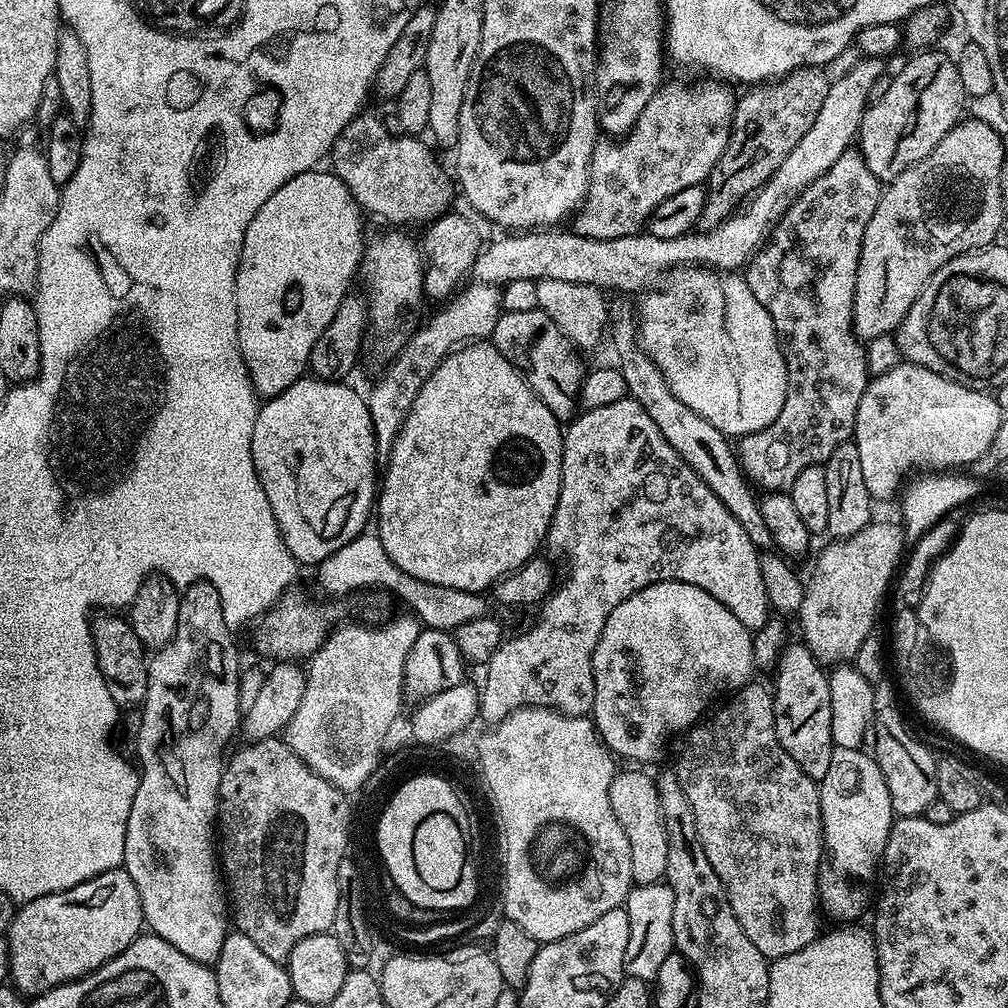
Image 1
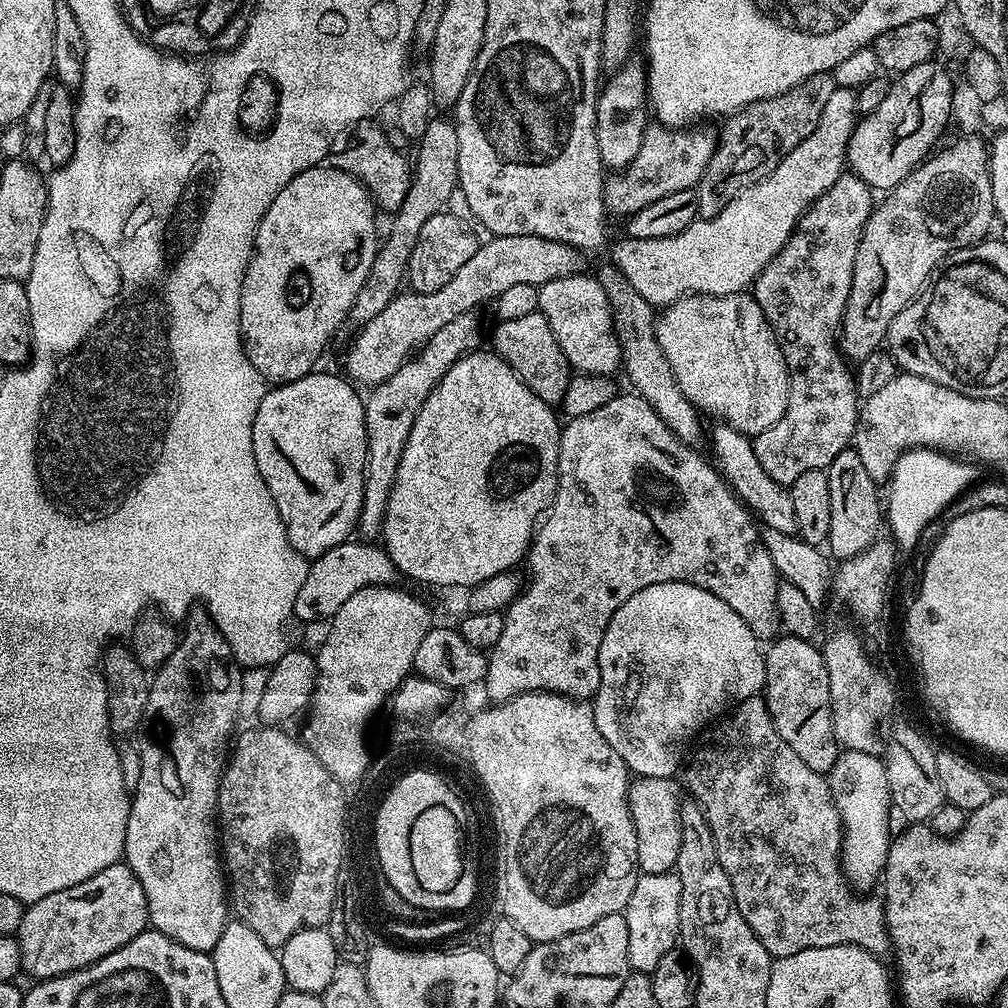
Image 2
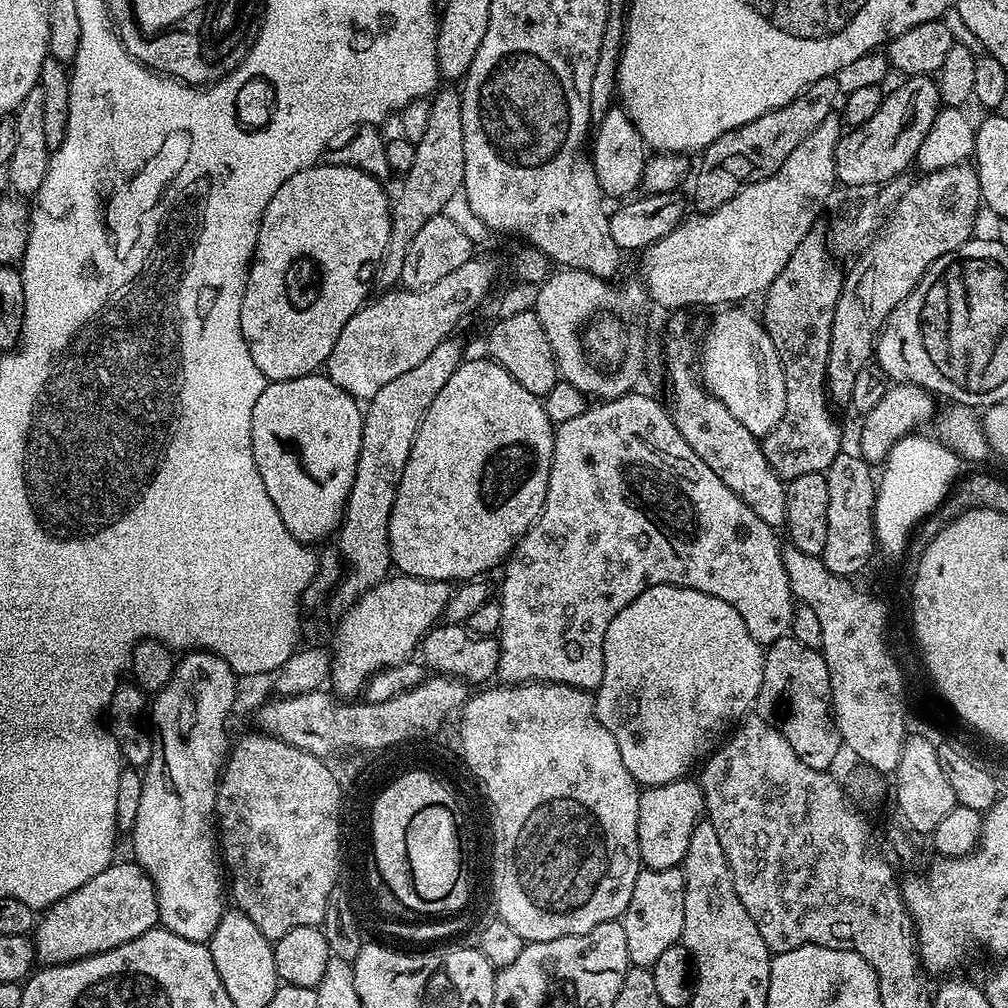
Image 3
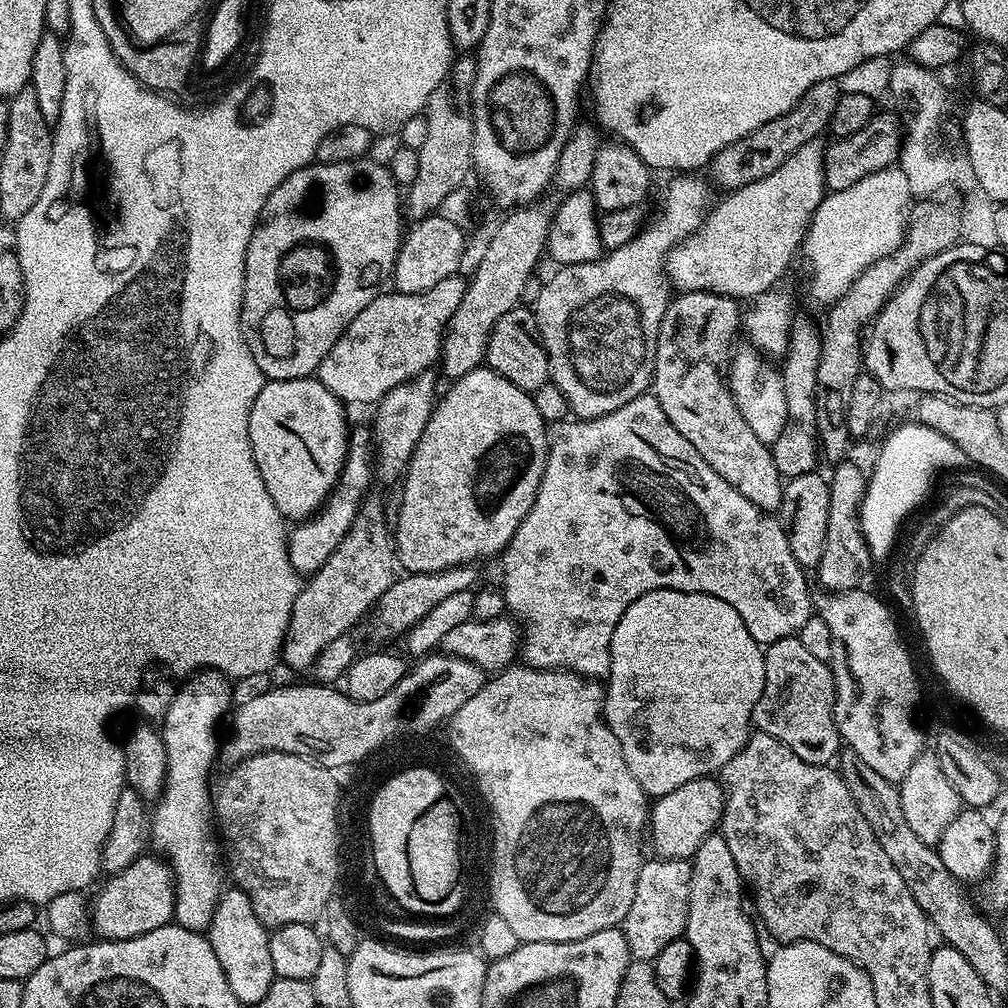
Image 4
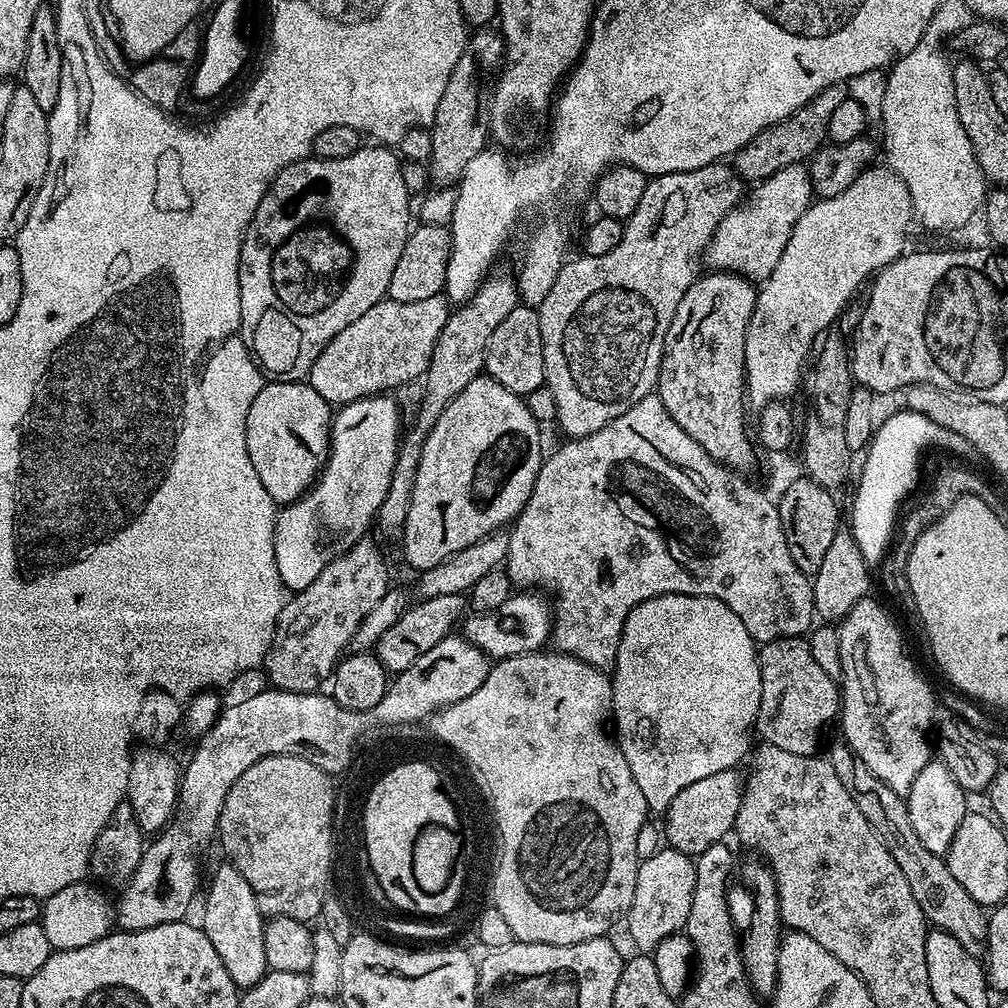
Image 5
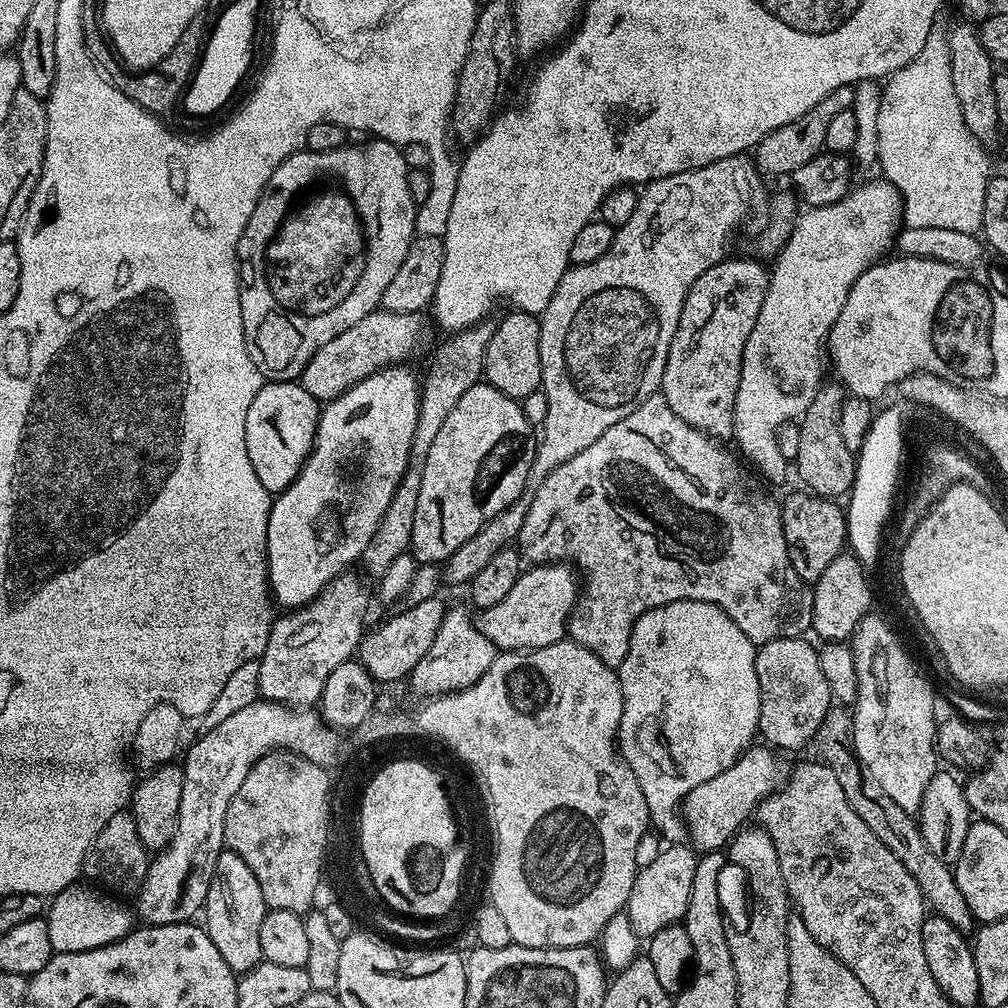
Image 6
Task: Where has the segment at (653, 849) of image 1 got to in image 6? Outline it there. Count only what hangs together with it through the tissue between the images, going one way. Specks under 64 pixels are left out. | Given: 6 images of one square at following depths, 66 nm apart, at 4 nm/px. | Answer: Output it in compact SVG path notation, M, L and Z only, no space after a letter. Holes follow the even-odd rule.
M749 747L739 760L722 770L722 774L714 774L710 782L694 786L694 790L690 790L690 794L684 800L682 824L688 827L687 839L697 853L721 851L732 837L749 823L750 817L761 802L785 783L786 768L784 772L779 758L776 757L779 755L771 747L756 747Z

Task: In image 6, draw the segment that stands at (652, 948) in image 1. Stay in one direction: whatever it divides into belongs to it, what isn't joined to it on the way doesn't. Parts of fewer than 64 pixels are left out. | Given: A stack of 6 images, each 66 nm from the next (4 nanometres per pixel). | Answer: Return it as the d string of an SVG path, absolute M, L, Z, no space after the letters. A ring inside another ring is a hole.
M687 843L684 844L661 847L658 858L636 873L626 915L638 938L658 934L658 930L666 930L666 926L679 924L684 919L686 906L690 906L690 890L694 887L694 870L698 859L697 853Z

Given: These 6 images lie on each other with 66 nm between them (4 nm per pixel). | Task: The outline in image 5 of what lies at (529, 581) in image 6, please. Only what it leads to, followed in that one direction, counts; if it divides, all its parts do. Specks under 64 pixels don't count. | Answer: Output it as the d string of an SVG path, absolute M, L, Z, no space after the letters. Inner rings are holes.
M520 590L509 600L502 602L498 610L469 615L462 624L464 639L478 646L478 650L485 652L493 661L541 651L549 643L552 635L554 608L549 601L547 604L540 596L543 595L532 590Z

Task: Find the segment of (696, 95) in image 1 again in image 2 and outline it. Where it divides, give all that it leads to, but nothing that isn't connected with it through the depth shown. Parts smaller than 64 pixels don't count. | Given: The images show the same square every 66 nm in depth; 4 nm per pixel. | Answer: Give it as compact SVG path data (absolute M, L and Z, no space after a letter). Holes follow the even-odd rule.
M692 126L687 130L655 127L645 127L644 141L634 162L607 177L604 186L604 207L611 215L613 212L621 218L630 217L638 210L650 206L650 202L666 198L666 194L686 192L699 185L702 174L716 149L717 133L696 128L700 126Z

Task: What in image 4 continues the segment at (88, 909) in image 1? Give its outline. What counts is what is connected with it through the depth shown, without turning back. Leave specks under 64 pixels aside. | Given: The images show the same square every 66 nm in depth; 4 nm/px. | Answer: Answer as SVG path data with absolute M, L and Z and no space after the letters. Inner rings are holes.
M143 854L128 868L109 875L96 901L90 904L90 928L102 940L129 940L164 924L173 923L176 914L176 885L172 869L159 855Z

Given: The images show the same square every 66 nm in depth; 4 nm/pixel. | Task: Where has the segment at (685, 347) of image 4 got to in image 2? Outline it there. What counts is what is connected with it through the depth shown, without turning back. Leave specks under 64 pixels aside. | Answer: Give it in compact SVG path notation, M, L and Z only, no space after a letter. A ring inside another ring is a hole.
M723 422L715 426L717 428L712 432L713 457L711 456L711 459L715 467L726 474L726 480L732 491L763 527L782 530L782 534L795 533L794 498L791 491L785 485L774 482L774 478L770 478L766 470L762 470L762 464L758 462L758 456L754 454L754 446L749 437Z

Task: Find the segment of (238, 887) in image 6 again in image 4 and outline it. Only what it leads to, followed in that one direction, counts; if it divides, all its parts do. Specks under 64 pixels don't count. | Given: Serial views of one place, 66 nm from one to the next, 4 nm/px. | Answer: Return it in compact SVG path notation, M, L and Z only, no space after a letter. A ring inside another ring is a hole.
M232 886L221 892L206 935L214 954L218 954L218 962L222 962L222 970L226 974L226 982L230 982L230 990L234 990L234 998L238 998L242 1006L262 1002L262 998L266 998L266 990L270 990L272 981L277 979L274 962L270 962L270 932L258 914L254 914L250 898L246 898L241 888Z

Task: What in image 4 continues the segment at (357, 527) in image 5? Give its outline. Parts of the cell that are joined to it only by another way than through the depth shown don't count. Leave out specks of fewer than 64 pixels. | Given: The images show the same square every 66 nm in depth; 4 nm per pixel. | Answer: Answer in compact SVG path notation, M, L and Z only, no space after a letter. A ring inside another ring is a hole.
M360 428L351 433L348 445L348 457L344 463L344 469L340 475L339 482L332 489L332 495L324 501L324 507L314 516L297 523L296 528L287 533L288 557L295 566L297 572L301 574L311 574L319 570L321 566L334 554L338 542L350 530L350 526L356 517L356 511L364 503L369 495L368 487L374 484L374 448L370 443L370 432Z

